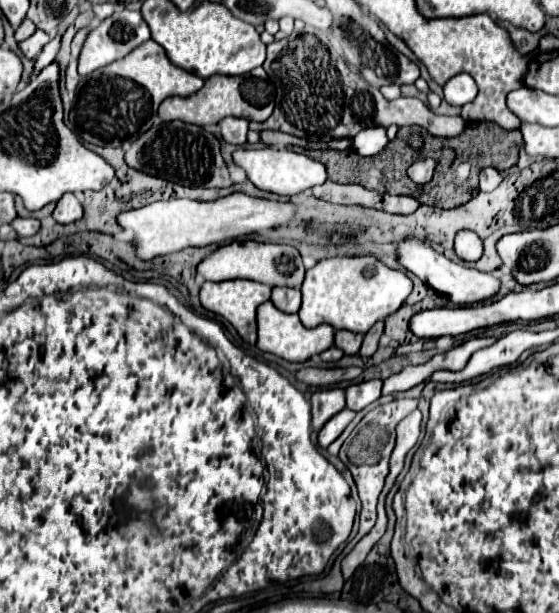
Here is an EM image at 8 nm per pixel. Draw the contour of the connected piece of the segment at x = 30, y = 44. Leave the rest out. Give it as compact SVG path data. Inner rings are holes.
M36 29L28 39L24 39L24 41L20 41L18 43L18 47L20 47L20 51L26 55L26 57L30 57L30 59L34 59L36 57L36 53L46 45L50 41L50 37L42 31L42 29Z

